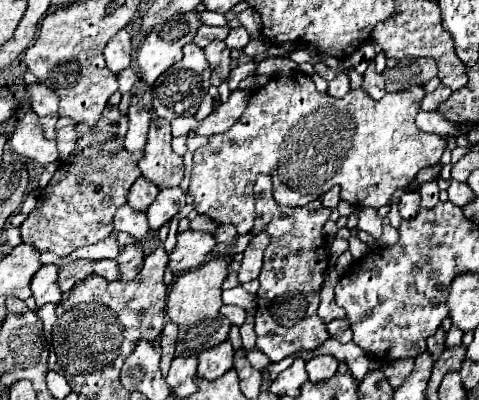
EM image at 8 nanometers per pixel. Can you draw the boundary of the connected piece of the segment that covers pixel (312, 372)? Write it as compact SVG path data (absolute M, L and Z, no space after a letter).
M318 356L306 362L306 372L310 382L322 382L338 372L338 360L334 356Z

